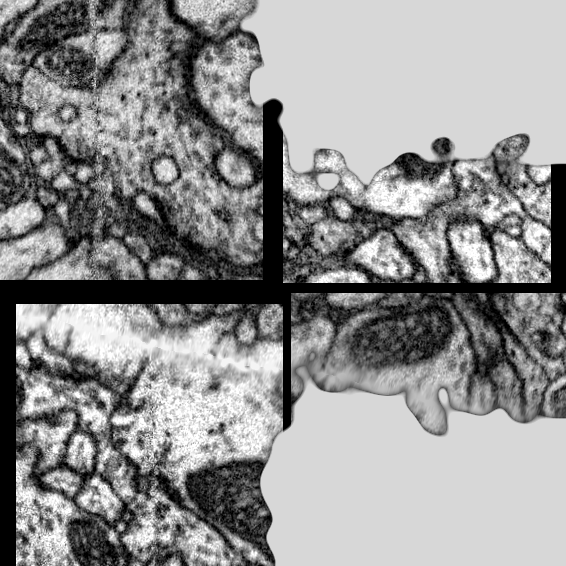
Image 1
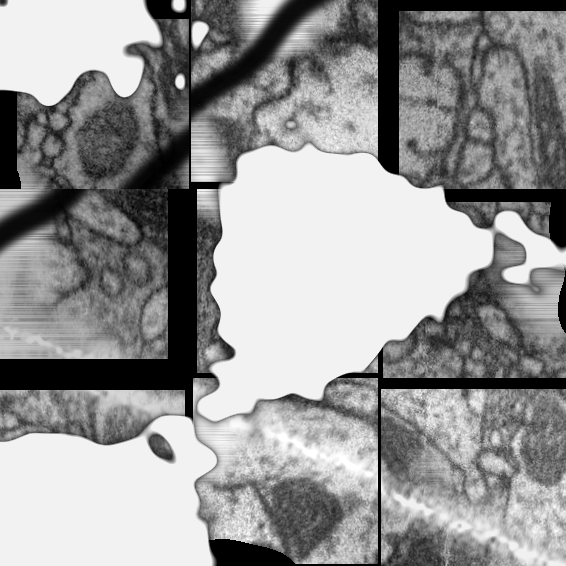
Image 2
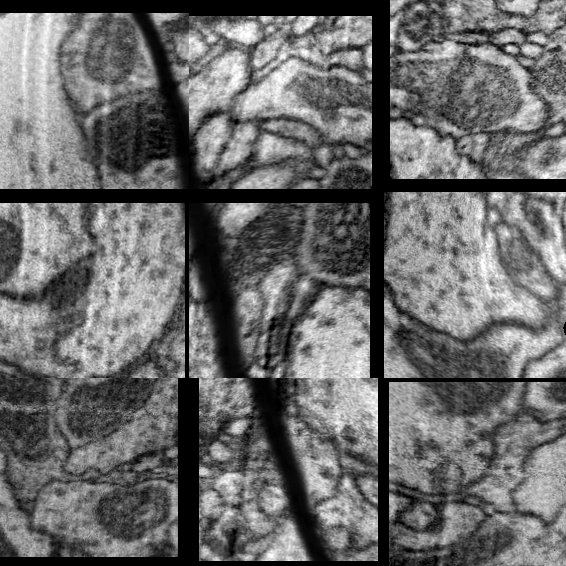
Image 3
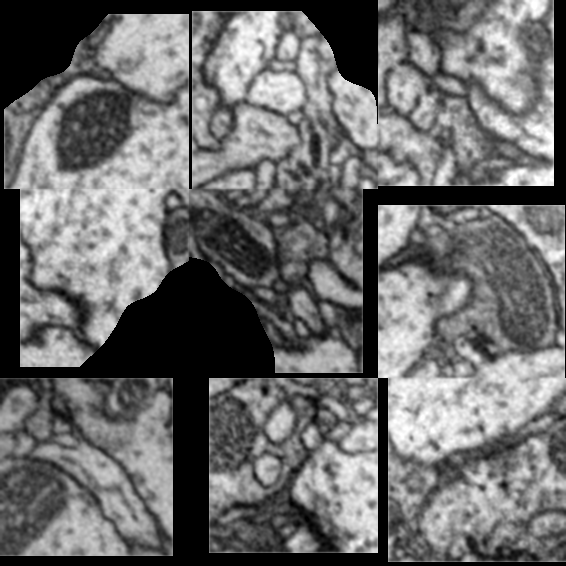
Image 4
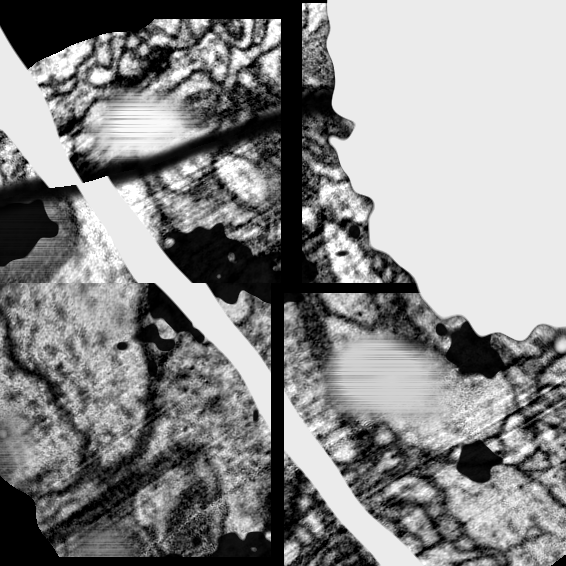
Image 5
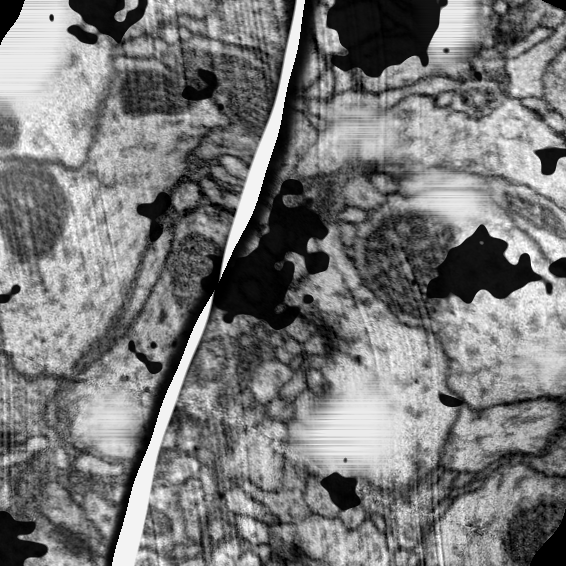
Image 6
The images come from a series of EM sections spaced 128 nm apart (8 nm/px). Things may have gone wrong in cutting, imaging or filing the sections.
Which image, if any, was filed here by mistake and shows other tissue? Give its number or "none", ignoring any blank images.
none

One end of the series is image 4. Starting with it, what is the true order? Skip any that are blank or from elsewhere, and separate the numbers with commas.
4, 6, 2, 3, 5, 1

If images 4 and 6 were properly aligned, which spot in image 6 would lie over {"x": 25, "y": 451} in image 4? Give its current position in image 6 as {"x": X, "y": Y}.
{"x": 388, "y": 227}

